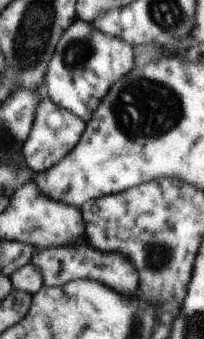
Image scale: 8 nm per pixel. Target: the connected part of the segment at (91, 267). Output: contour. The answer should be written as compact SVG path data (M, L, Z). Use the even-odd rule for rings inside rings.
M80 247L80 249L48 248L47 250L36 250L32 258L40 269L42 269L46 286L60 287L74 281L74 279L96 279L100 283L108 283L108 287L116 287L116 291L124 291L128 299L132 295L138 297L136 287L136 271L128 259L122 255L106 255L92 247Z

